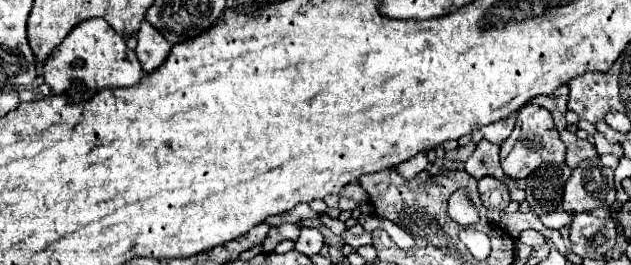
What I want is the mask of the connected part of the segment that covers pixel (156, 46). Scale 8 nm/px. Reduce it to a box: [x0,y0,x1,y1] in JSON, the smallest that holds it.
[136,23,172,73]

